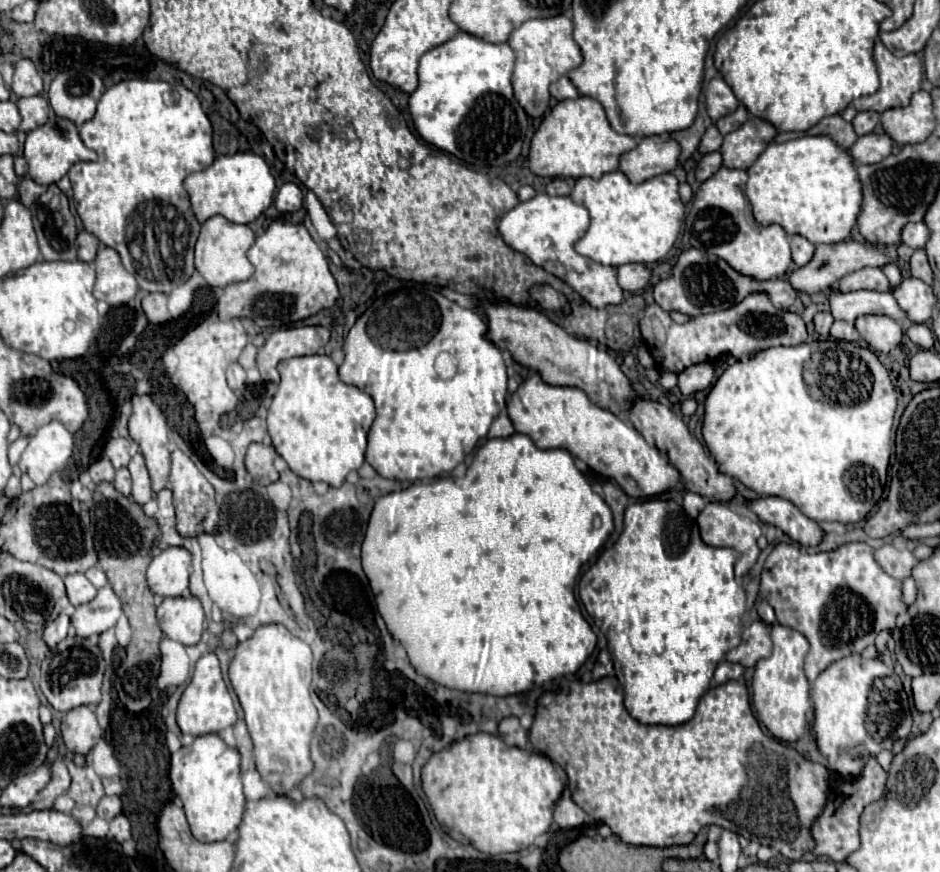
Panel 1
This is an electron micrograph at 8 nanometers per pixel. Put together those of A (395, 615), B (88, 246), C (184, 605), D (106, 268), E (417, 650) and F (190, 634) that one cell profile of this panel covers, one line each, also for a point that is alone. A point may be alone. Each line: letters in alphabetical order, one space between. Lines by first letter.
A E
B
C F
D

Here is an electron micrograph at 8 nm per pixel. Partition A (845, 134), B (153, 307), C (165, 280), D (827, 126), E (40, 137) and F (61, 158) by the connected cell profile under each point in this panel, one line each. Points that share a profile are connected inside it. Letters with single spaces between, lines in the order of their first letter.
A D
B
C
E F

